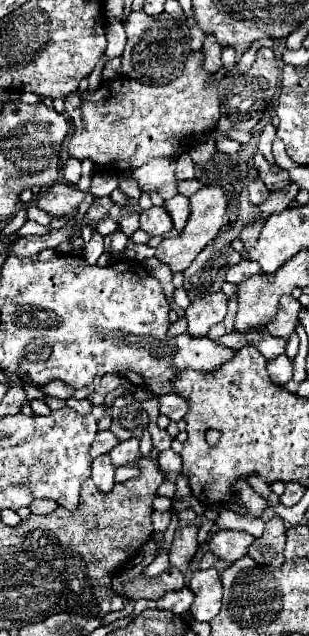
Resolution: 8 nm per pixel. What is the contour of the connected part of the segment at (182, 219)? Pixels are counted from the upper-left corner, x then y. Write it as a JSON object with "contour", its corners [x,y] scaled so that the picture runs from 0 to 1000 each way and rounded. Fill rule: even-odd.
{"contour":[[[570,307],[537,316],[537,325],[550,329],[550,341],[563,347],[563,360],[589,363],[602,357],[602,347],[615,341],[615,319],[595,307]]]}

